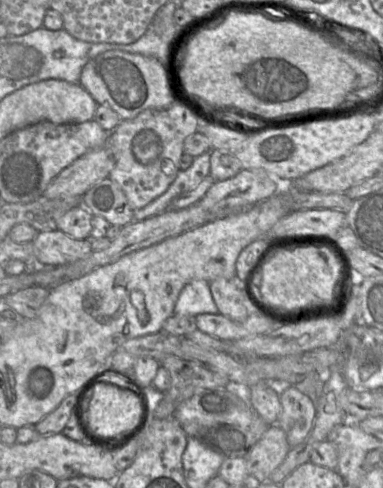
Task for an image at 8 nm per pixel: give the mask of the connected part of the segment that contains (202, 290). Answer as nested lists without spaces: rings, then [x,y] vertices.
[[[194,280],[181,290],[174,307],[174,315],[194,318],[199,314],[218,314],[209,282]]]

